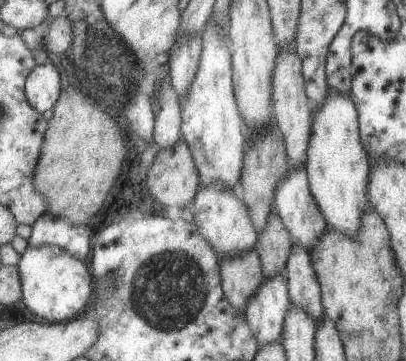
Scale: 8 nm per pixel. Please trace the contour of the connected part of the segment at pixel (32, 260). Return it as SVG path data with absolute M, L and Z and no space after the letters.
M41 244L39 248L25 247L16 264L20 287L21 302L33 314L49 322L65 322L81 314L89 306L93 288L84 261L65 252L58 245Z

